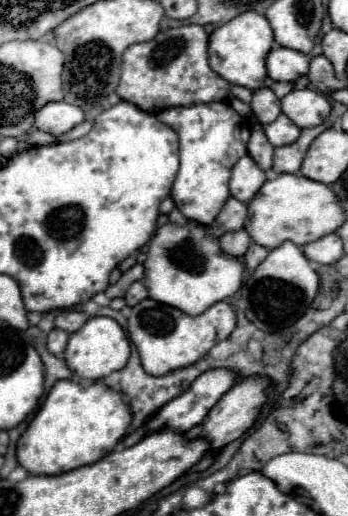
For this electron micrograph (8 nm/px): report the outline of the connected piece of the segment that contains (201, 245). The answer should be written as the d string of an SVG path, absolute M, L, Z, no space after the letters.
M187 221L185 225L161 225L149 241L147 259L143 265L145 275L141 281L147 287L149 297L177 307L187 315L199 315L207 307L231 297L243 281L243 263L233 255L229 257L219 247L219 239L209 235L207 227L195 221Z

